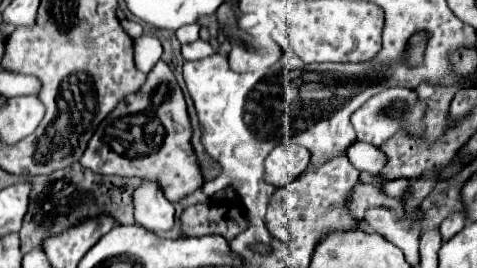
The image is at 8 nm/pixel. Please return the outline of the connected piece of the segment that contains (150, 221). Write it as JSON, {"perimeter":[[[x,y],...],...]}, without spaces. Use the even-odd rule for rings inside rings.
{"perimeter":[[[145,180],[133,194],[135,220],[151,232],[169,232],[175,224],[175,208],[163,196],[161,188],[153,180]]]}

